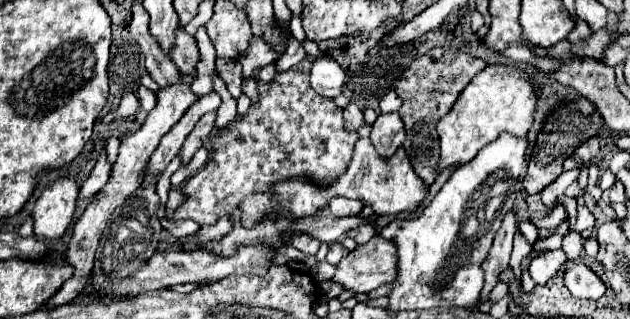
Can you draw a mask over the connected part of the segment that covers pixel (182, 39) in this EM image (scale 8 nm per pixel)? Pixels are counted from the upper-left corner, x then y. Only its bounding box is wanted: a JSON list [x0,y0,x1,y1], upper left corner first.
[170,24,200,74]

